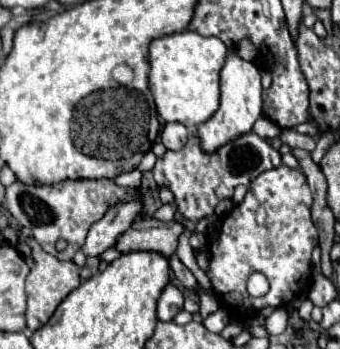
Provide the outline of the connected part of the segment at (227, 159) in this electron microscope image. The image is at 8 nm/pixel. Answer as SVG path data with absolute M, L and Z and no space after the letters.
M249 132L243 134L227 144L223 144L219 150L205 152L201 148L201 142L195 134L189 136L187 144L179 150L167 150L155 164L153 176L159 188L169 188L175 196L175 206L181 212L181 216L189 222L199 222L201 218L213 214L215 206L233 196L235 186L249 184L253 178L257 178L261 172L281 166L281 154L261 136Z

